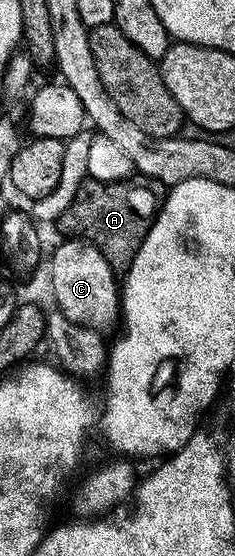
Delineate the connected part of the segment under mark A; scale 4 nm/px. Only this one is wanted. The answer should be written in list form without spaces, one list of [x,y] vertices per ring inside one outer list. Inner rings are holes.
[[[87,179],[59,222],[66,238],[80,239],[94,245],[115,271],[128,270],[132,265],[135,255],[139,255],[147,235],[157,222],[157,214],[163,204],[155,190],[133,184]]]

